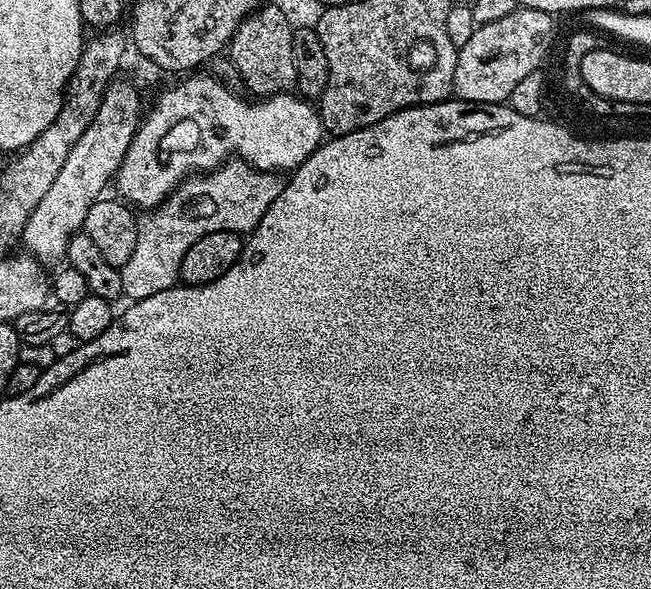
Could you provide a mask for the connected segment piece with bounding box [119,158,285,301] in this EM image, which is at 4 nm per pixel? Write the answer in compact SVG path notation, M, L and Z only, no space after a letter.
M232 158L218 168L183 180L155 208L139 217L134 254L130 254L130 262L119 268L124 296L129 301L141 300L177 287L186 250L206 234L255 232L258 222L264 220L274 198L278 198L285 186L285 181L280 179L277 173L263 172L239 158Z

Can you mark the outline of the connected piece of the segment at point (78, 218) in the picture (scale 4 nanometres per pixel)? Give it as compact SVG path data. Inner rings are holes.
M113 79L109 83L102 106L98 110L98 114L94 114L94 122L90 122L90 126L86 126L86 134L82 134L82 138L78 138L78 142L74 142L66 162L62 162L62 170L58 170L58 178L54 178L50 190L46 190L46 194L42 194L42 202L38 202L38 206L34 206L34 210L28 216L22 237L22 248L27 255L41 262L56 260L59 256L61 259L67 253L70 238L83 229L86 210L90 210L92 203L105 195L104 187L107 184L109 187L110 181L120 169L120 163L126 158L126 150L130 146L130 142L136 136L140 120L140 113L138 114L140 92L130 81L120 79Z

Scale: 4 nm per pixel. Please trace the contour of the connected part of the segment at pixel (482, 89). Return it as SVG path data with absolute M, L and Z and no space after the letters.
M518 6L514 14L499 22L479 25L474 34L470 34L470 42L456 53L455 95L474 104L505 103L505 93L520 80L520 76L524 76L524 72L528 72L530 62L543 54L546 38L554 31L552 20L551 12Z

